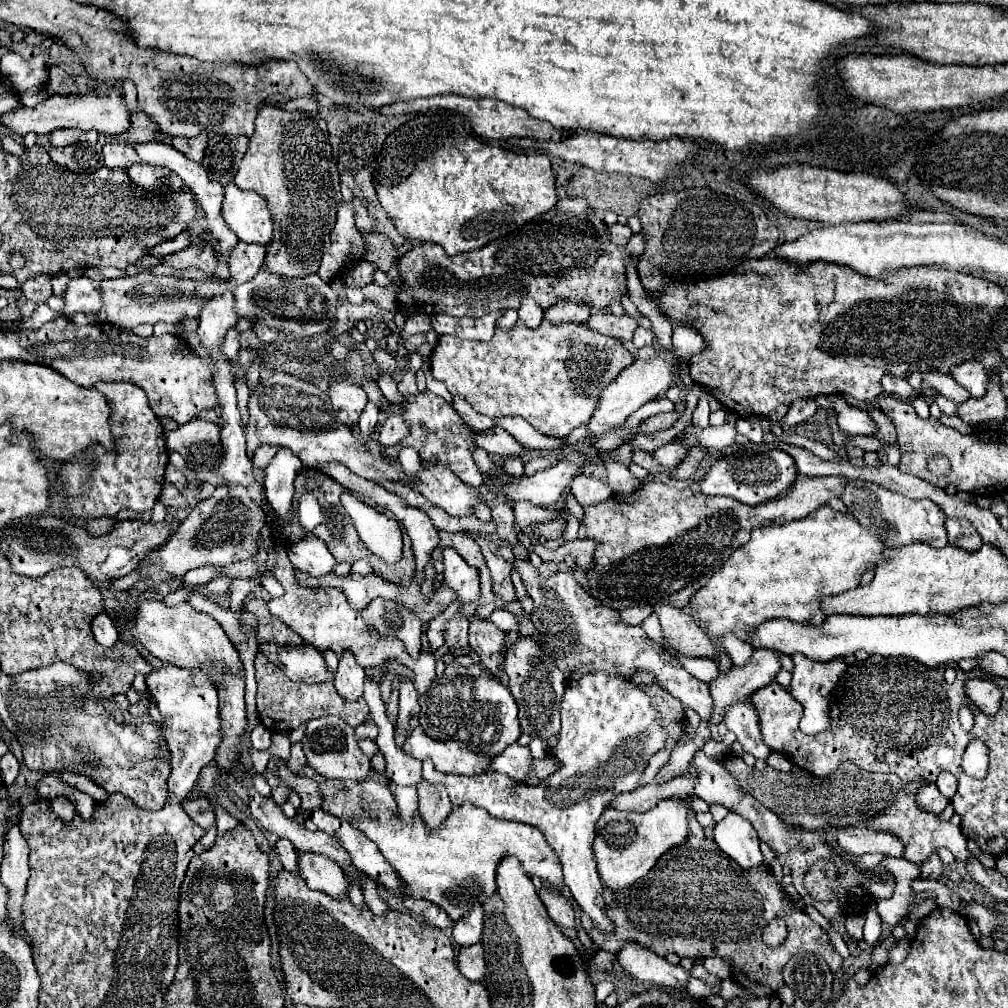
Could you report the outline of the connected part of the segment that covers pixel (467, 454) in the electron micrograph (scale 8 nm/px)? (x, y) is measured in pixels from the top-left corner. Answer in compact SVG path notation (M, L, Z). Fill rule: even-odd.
M425 390L425 392L419 392L417 396L407 396L405 404L401 408L405 408L403 410L405 420L409 420L409 424L411 424L411 434L405 438L405 446L415 448L419 452L421 460L449 466L451 472L455 476L459 476L465 484L481 486L485 482L485 476L479 472L479 468L473 460L473 452L479 448L475 444L477 432L467 426L467 422L455 412L453 406L449 406L449 402L445 398ZM433 432L443 432L443 434L435 436Z

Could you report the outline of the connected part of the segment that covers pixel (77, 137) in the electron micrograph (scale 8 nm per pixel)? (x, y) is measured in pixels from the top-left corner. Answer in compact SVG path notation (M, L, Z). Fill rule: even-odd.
M59 128L59 130L51 132L51 144L53 146L67 146L73 142L95 142L97 136L99 134L95 130L83 132L79 128Z

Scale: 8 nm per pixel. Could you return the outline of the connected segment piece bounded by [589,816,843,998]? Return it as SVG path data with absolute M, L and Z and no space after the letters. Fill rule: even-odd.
M691 816L689 836L683 844L679 844L679 848L673 848L671 852L663 854L657 860L657 864L649 870L649 874L643 880L635 882L633 886L617 890L617 892L603 886L603 900L605 900L607 916L611 918L615 930L607 934L599 930L597 926L593 926L589 936L597 948L607 950L607 952L619 952L623 944L637 942L639 946L649 948L651 952L659 956L665 956L663 952L675 952L681 958L721 956L731 964L731 978L749 996L755 996L755 998L777 994L777 990L785 984L781 976L783 966L787 964L789 956L795 954L795 950L805 950L805 952L823 956L823 960L829 964L833 972L837 972L843 964L841 956L833 952L833 946L827 940L827 934L803 910L795 910L789 894L779 888L769 866L761 864L753 870L739 868L739 864L735 864L729 856L725 856L713 840L703 836L703 828L695 820L695 816ZM773 918L785 920L787 930L789 930L789 936L777 948L771 948L761 940L761 924Z

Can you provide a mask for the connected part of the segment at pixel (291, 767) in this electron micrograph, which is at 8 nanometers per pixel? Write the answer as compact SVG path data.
M301 744L291 746L291 756L289 756L289 760L287 760L287 770L293 772L293 774L299 774L305 764L307 764L307 760L305 760L305 756L303 756Z

